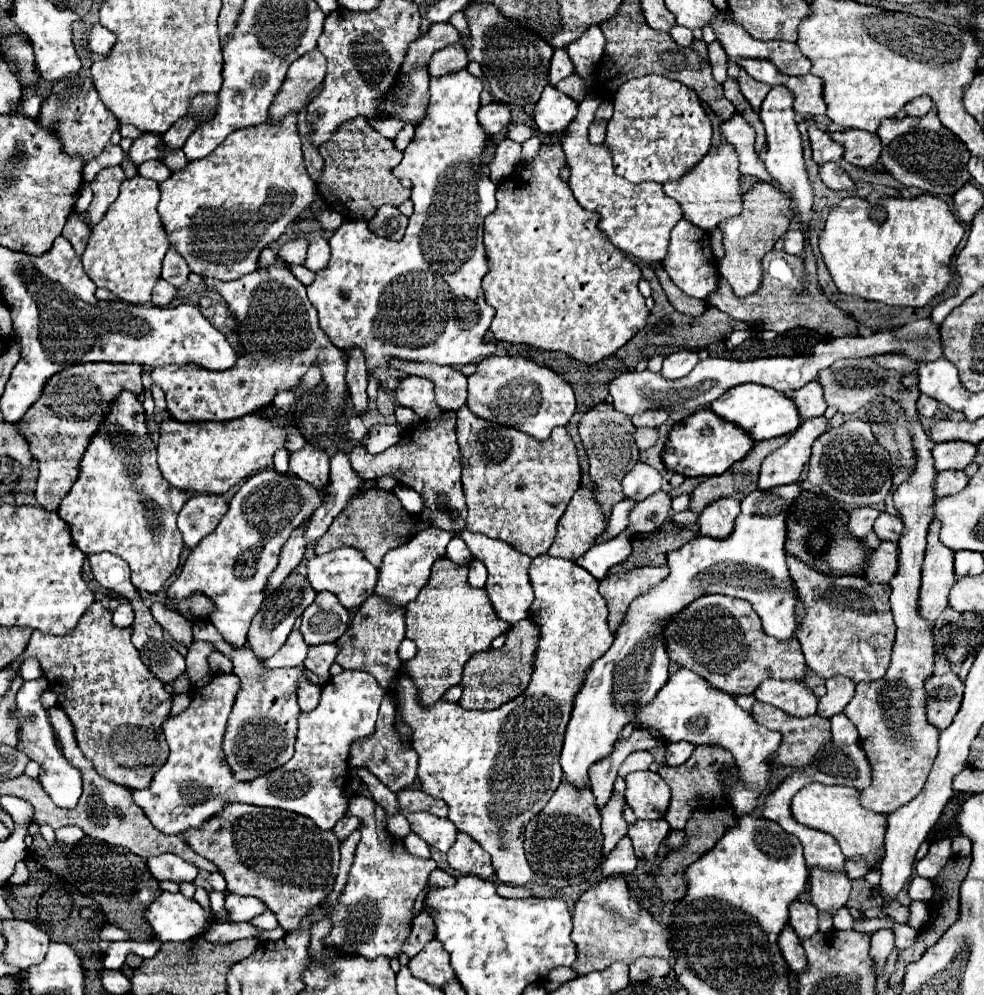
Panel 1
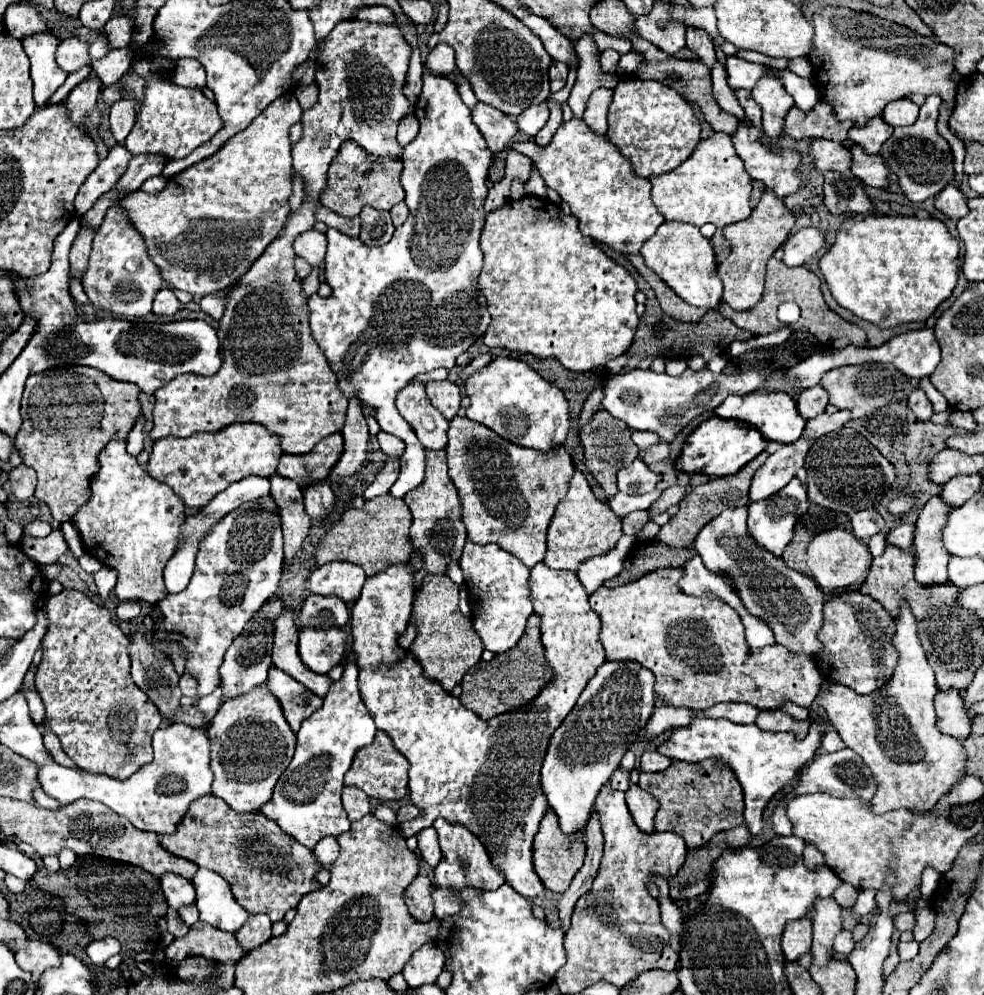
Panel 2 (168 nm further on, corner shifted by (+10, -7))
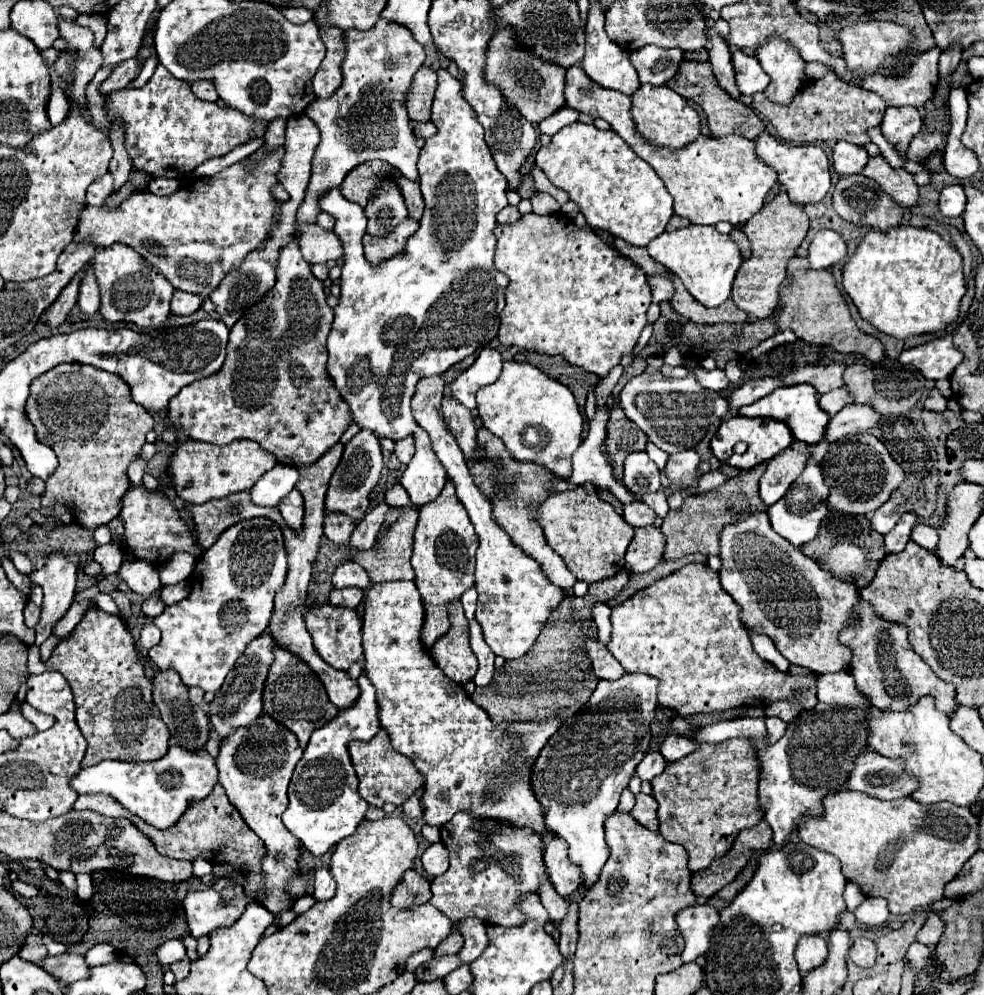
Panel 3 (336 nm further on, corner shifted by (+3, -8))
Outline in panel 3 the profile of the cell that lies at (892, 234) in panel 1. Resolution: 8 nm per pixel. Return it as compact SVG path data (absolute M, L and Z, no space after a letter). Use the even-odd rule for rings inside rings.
M914 226L888 228L886 234L880 230L870 230L858 244L854 256L850 256L850 260L842 266L842 286L866 322L896 338L944 330L956 320L960 300L966 292L962 256L958 248L952 242L946 242L938 232Z

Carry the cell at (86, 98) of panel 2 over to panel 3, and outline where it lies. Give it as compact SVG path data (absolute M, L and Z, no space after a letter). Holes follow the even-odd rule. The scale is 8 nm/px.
M130 58L130 60L126 60L126 62L118 64L118 66L112 70L112 74L100 84L98 90L100 90L102 94L110 94L110 92L122 90L122 88L126 88L126 86L138 76L138 72L140 72L138 60Z

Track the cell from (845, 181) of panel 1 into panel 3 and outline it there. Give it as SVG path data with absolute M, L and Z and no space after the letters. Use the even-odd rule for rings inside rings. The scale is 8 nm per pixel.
M852 174L846 178L840 178L834 194L832 194L834 210L848 222L854 222L858 226L870 226L878 230L886 230L890 226L898 226L902 218L902 206L898 206L888 194L884 194L878 184L862 174Z

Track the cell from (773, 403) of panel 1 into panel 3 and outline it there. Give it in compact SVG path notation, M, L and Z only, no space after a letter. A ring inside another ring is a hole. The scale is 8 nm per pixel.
M796 384L796 386L790 386L790 388L778 388L770 396L762 398L754 404L738 408L738 414L748 416L748 418L780 420L790 428L794 440L800 440L800 442L806 442L806 444L818 444L822 440L824 428L830 420L830 416L826 412L822 412L822 408L818 406L818 392L810 384Z

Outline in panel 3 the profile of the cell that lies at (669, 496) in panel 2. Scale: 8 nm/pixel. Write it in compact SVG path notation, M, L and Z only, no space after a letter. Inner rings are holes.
M714 470L714 472L708 472L708 474L702 474L700 478L698 478L698 484L694 486L694 492L698 494L704 494L704 492L710 492L710 490L714 490L714 488L718 488L720 484L724 484L726 482L726 476L720 472L720 470Z

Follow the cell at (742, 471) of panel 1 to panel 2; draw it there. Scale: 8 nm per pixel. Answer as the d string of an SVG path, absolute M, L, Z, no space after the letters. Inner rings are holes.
M759 453L753 461L749 461L739 473L735 475L727 475L727 477L717 477L717 479L711 479L709 483L705 485L699 485L695 487L685 499L683 503L679 503L679 513L673 515L669 519L667 525L661 527L659 535L657 535L657 541L663 541L667 543L667 547L685 547L685 549L691 549L693 547L693 541L697 537L697 533L713 519L717 517L721 511L729 509L729 507L741 507L741 505L747 505L749 503L749 483L753 479L753 473L757 471L757 467L761 467L767 459L767 453Z

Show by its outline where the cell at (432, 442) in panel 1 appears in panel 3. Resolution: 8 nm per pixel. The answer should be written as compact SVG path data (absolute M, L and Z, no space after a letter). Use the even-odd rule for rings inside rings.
M452 480L444 484L438 500L420 506L418 514L420 516L414 532L412 568L416 572L416 586L426 610L420 640L426 648L430 648L448 630L446 604L454 598L460 598L464 590L474 584L474 554L478 548L478 538L464 504L456 496Z

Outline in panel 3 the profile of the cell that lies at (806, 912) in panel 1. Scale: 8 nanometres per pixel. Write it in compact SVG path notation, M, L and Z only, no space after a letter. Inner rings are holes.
M820 934L800 936L798 946L796 946L796 962L802 974L820 966L826 960L826 954L828 954L826 940Z

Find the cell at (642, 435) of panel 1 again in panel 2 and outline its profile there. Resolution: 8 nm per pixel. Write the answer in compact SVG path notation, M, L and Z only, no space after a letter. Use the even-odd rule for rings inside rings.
M657 443L653 445L649 451L645 451L645 455L641 457L647 465L651 463L659 463L663 459L669 459L669 443Z

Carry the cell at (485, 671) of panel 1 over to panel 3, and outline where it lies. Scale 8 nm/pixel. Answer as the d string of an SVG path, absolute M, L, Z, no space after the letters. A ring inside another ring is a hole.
M622 570L612 578L590 584L588 594L582 598L564 598L560 606L548 616L530 652L526 656L520 656L518 660L506 660L502 668L494 670L494 676L488 686L474 690L472 700L488 712L494 724L500 724L504 720L544 720L550 716L570 718L586 704L598 684L598 678L590 670L590 658L580 650L580 640L586 636L582 632L582 626L596 630L594 622L590 620L590 608L594 600L614 598L626 586L626 580L628 572Z

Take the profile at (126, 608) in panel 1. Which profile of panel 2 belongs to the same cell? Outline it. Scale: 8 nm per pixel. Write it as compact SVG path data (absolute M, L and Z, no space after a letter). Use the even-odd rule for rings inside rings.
M125 601L125 603L119 603L119 607L117 607L117 617L121 619L121 621L129 621L129 619L133 619L133 617L137 617L139 613L141 613L141 603L139 601Z

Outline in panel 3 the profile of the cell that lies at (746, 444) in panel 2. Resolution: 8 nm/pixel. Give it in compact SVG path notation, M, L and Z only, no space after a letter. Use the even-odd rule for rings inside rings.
M732 416L732 418L728 418L728 420L724 420L720 424L718 432L710 440L710 448L712 448L712 454L718 458L720 464L728 464L728 466L734 466L734 468L740 468L740 470L750 470L756 464L760 464L764 460L770 460L778 452L786 450L792 442L794 442L794 438L790 436L790 428L786 428L786 424L782 424L778 420ZM738 442L748 444L748 450L744 454L740 454L740 456L736 456L736 452L732 450L734 444L738 444Z

